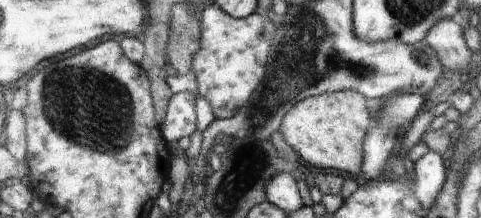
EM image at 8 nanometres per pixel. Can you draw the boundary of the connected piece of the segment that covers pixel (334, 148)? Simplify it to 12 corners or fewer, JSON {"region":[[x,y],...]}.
{"region":[[308,97],[279,131],[300,159],[360,177],[370,106]]}

